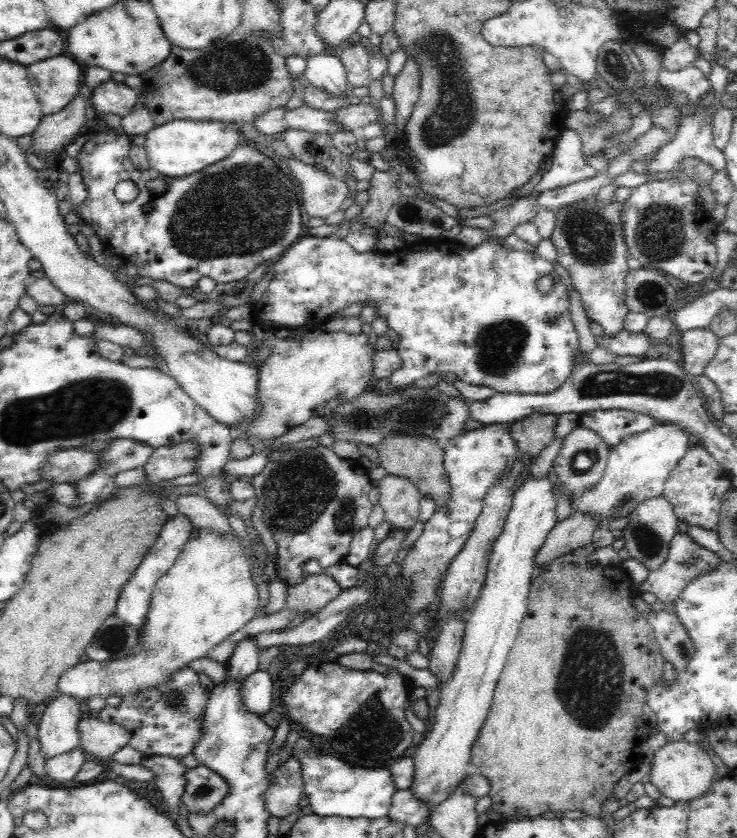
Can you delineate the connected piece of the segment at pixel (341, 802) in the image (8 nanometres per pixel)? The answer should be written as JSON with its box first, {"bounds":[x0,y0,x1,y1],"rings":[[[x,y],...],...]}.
{"bounds":[302,750,396,818],"rings":[[[328,750],[321,754],[304,754],[302,763],[302,778],[304,792],[309,796],[309,804],[314,814],[344,818],[380,818],[389,814],[392,796],[396,783],[392,771],[386,767],[365,769],[364,767],[348,764],[336,758]]]}

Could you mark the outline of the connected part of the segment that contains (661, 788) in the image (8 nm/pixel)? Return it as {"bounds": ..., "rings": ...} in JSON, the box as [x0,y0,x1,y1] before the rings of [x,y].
{"bounds":[649,741,716,802],"rings":[[[669,741],[654,755],[652,761],[649,788],[657,795],[668,796],[675,802],[690,802],[702,798],[710,792],[712,784],[716,782],[716,764],[708,752],[698,743],[687,741]]]}

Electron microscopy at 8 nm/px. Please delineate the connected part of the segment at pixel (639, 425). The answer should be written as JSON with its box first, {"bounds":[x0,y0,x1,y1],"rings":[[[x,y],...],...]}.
{"bounds":[579,410,654,446],"rings":[[[596,410],[581,413],[579,424],[598,432],[604,442],[614,446],[622,437],[650,430],[654,418],[630,410]]]}

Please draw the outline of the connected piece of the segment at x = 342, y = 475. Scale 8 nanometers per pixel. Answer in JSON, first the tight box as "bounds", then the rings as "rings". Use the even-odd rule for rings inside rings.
{"bounds":[251,447,373,584],"rings":[[[331,447],[286,449],[278,460],[266,461],[266,464],[254,475],[251,484],[255,490],[256,503],[262,516],[262,524],[270,530],[276,542],[275,563],[279,580],[284,584],[300,584],[301,576],[306,575],[300,570],[300,564],[308,558],[316,558],[321,568],[330,568],[341,562],[349,551],[353,536],[369,526],[369,516],[373,507],[370,501],[369,471],[359,459],[340,458]]]}

